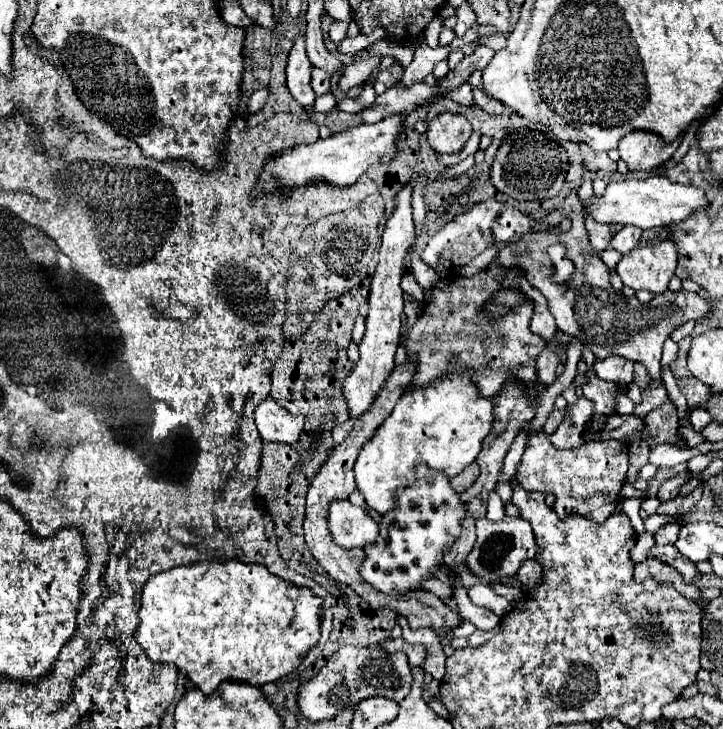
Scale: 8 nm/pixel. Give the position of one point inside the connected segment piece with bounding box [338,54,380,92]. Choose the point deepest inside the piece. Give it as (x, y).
(356, 74)

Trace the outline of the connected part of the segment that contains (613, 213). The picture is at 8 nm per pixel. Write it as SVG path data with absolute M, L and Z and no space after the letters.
M650 176L646 180L622 180L622 182L610 182L604 190L604 194L592 196L584 202L584 216L594 218L600 224L614 224L614 226L636 226L642 230L666 226L672 222L680 222L692 212L706 208L704 190L696 186L684 186L684 184L672 184L664 176Z

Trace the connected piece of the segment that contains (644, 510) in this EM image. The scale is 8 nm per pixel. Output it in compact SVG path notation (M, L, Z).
M648 494L648 496L644 496L642 506L640 506L640 516L642 516L642 518L648 518L648 516L656 514L656 508L658 508L658 506L660 506L660 500L658 500L656 494Z

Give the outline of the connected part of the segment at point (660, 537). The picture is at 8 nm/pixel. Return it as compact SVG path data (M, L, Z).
M676 522L662 526L662 528L654 534L656 544L674 544L676 538L678 538L678 530L680 530L680 526L678 526Z

